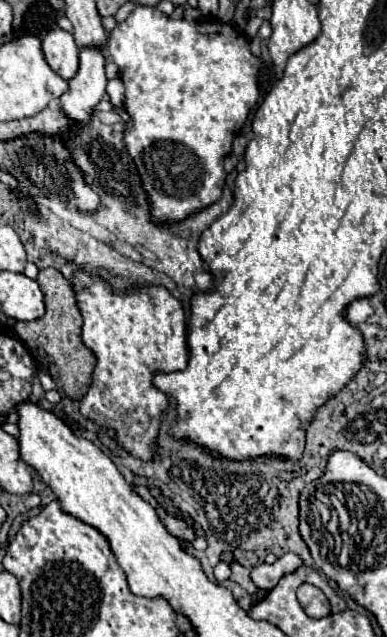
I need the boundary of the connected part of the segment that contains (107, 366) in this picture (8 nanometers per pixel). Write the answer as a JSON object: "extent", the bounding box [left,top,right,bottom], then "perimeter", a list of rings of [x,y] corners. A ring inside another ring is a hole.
{"extent":[71,270,187,460],"perimeter":[[[79,270],[73,274],[71,286],[77,298],[77,306],[83,316],[83,344],[95,354],[97,364],[93,370],[93,382],[87,396],[81,400],[81,414],[95,420],[99,426],[115,428],[119,444],[141,460],[153,458],[153,440],[157,436],[159,418],[167,406],[167,396],[153,386],[155,372],[173,372],[187,366],[185,344],[185,312],[181,302],[165,286],[139,286],[139,290],[127,290],[127,294],[115,294],[107,282],[99,282],[99,274]]]}

